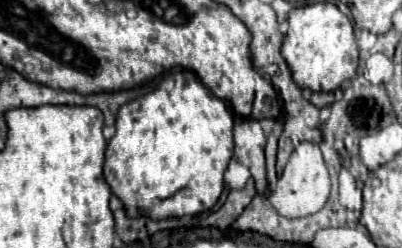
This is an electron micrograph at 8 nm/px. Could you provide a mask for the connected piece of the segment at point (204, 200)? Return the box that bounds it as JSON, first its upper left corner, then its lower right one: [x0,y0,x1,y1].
[104,69,234,217]

